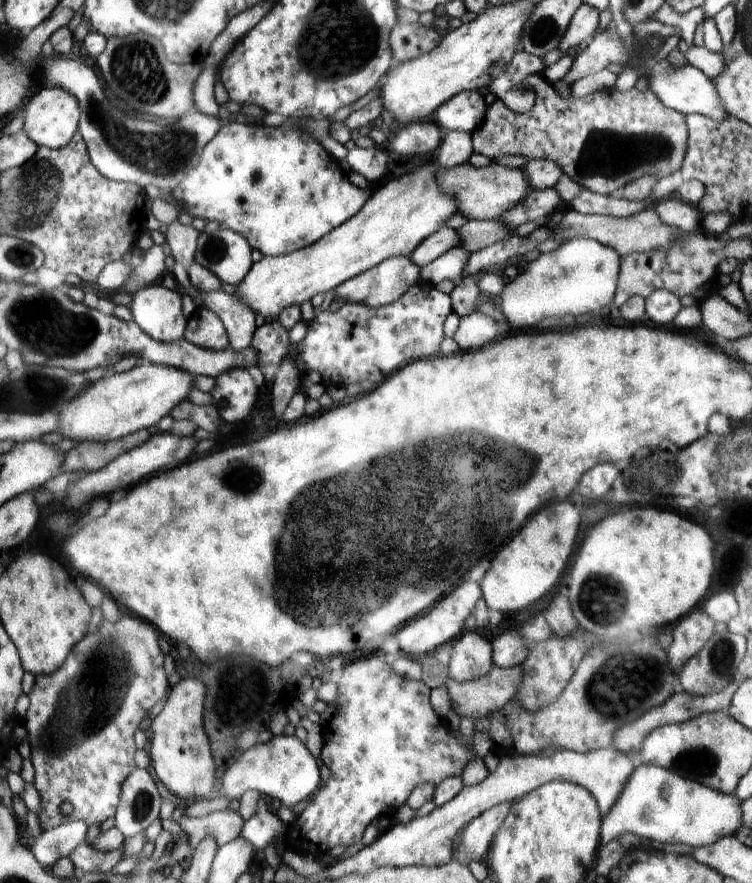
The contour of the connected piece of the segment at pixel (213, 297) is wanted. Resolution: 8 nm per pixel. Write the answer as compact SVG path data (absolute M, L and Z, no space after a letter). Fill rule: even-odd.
M192 284L188 290L182 292L188 292L200 298L202 306L216 313L225 326L230 347L240 352L251 348L258 320L255 314L237 299L236 295L219 289L202 292Z

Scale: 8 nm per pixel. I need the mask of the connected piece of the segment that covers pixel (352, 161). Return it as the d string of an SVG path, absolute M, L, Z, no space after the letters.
M377 147L363 149L352 148L345 158L350 171L358 172L366 178L367 182L378 181L386 170L386 154Z

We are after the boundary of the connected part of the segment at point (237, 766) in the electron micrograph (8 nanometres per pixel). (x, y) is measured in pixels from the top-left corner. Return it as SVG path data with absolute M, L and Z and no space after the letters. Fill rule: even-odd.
M274 735L270 741L258 742L240 753L240 758L222 776L220 796L231 802L241 798L247 790L253 790L261 793L265 802L276 799L285 807L293 807L320 790L319 767L320 761L312 757L296 735Z

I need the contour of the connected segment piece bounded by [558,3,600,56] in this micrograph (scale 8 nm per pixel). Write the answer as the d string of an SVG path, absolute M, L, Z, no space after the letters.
M582 3L573 14L566 34L559 44L563 56L572 54L578 44L585 45L596 34L600 24L599 10L593 6Z

